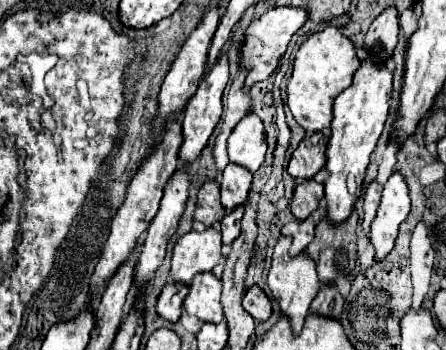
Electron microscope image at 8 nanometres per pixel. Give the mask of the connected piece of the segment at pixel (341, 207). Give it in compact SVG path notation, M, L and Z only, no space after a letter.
M370 51L370 55L366 55L360 63L362 65L354 73L352 85L344 89L334 101L334 121L326 151L328 161L324 165L326 171L330 173L330 177L324 181L324 187L326 187L326 205L328 205L326 209L332 223L346 221L348 215L354 211L356 195L350 195L346 187L346 179L352 173L356 177L358 187L362 187L370 153L374 151L376 141L388 117L388 101L392 95L392 69L388 67L388 61L378 61L378 57L372 57Z

